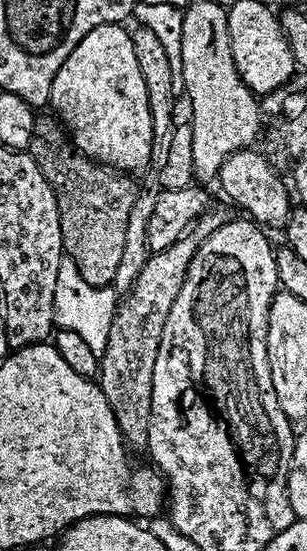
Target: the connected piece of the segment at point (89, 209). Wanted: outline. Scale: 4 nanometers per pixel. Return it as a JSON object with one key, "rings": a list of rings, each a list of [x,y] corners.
{"rings":[[[41,114],[37,118],[27,151],[34,157],[38,169],[42,169],[42,177],[46,177],[56,193],[64,255],[72,259],[74,265],[78,265],[78,273],[82,273],[82,278],[90,281],[90,285],[107,287],[111,284],[114,273],[118,273],[118,261],[122,261],[122,249],[126,245],[126,225],[130,221],[130,209],[134,209],[136,204],[137,180],[132,180],[135,178],[131,174],[121,173],[87,159],[72,144],[67,130],[51,114],[48,115]]]}

